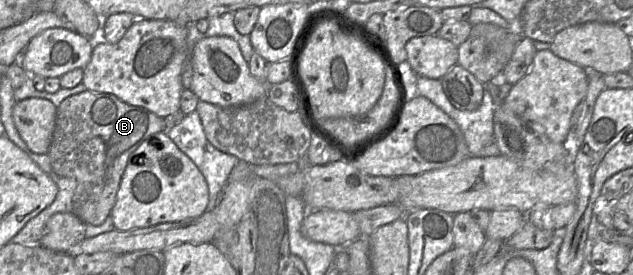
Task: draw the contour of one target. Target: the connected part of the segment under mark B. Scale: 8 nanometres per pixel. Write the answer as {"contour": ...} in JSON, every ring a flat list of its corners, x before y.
{"contour":[[83,91,58,107,49,152,53,171,77,181,72,213,85,224,101,225,111,215,129,156,149,136,166,132,165,119,145,108,129,105,113,94]]}

